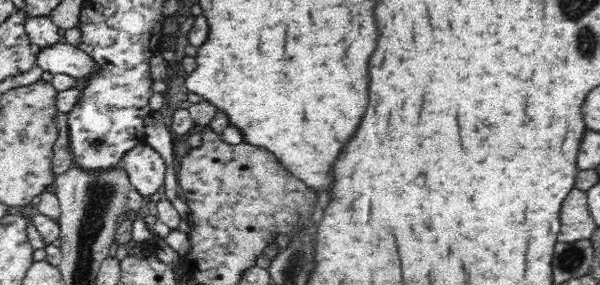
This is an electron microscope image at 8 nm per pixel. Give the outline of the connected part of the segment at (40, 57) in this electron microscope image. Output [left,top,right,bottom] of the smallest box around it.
[35,41,97,78]

